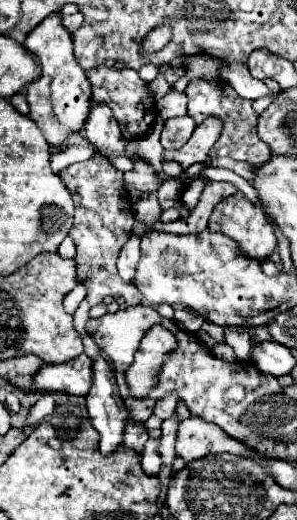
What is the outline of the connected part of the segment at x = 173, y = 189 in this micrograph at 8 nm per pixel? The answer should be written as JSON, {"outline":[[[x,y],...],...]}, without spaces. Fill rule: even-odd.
{"outline":[[[168,180],[160,186],[158,190],[158,202],[160,202],[160,208],[162,210],[168,210],[168,208],[174,208],[180,204],[180,194],[182,194],[182,184],[180,180]]]}

